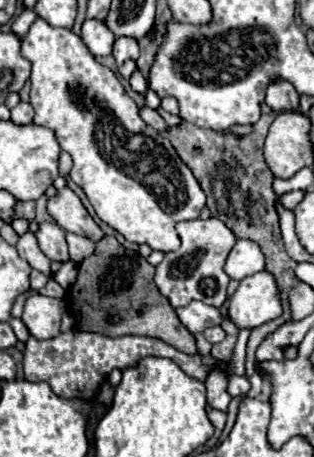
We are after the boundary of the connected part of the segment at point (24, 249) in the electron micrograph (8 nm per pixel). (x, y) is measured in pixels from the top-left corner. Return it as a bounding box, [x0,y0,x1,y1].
[16,231,52,275]

